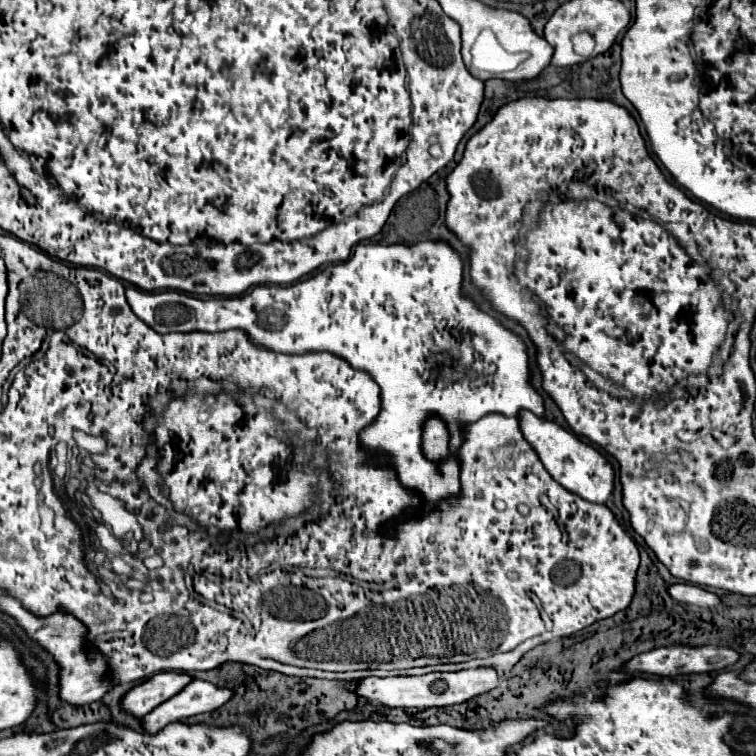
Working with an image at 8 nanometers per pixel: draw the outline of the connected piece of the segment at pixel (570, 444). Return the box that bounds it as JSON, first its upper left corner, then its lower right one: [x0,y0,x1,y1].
[520,411,614,503]

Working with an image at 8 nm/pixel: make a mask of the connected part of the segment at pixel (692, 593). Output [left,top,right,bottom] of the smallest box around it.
[668,583,722,609]

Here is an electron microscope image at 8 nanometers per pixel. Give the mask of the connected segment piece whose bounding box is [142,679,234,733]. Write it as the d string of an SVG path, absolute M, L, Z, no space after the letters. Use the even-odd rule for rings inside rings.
M192 681L188 687L182 689L182 693L174 695L170 701L164 701L158 705L158 709L150 711L142 723L148 733L156 733L164 729L168 723L194 717L198 713L216 711L224 703L228 703L234 697L234 691L228 687L218 687L208 681Z

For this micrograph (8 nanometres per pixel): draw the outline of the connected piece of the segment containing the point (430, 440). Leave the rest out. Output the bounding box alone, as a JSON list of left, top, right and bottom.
[422,417,448,461]

